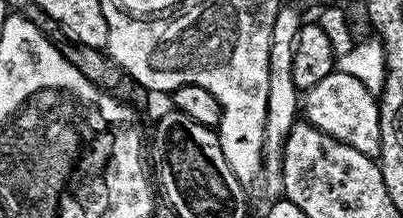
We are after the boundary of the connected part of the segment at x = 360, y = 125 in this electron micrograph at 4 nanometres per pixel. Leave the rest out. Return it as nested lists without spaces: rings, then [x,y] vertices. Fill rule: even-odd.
[[[333,70],[318,82],[318,86],[307,89],[302,96],[302,116],[318,130],[354,146],[358,154],[373,158],[380,154],[380,106],[377,97],[354,74]]]

